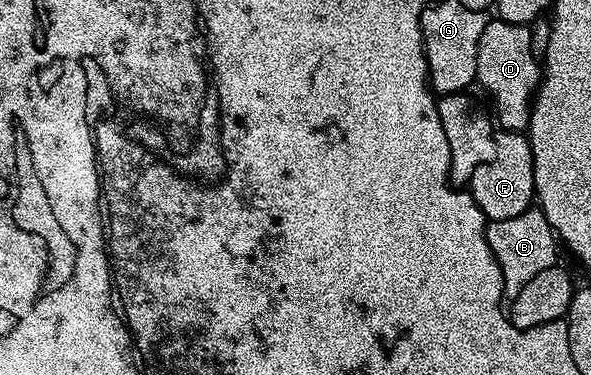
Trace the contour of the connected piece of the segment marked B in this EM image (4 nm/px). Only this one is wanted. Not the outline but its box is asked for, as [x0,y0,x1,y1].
[487,205,557,297]

